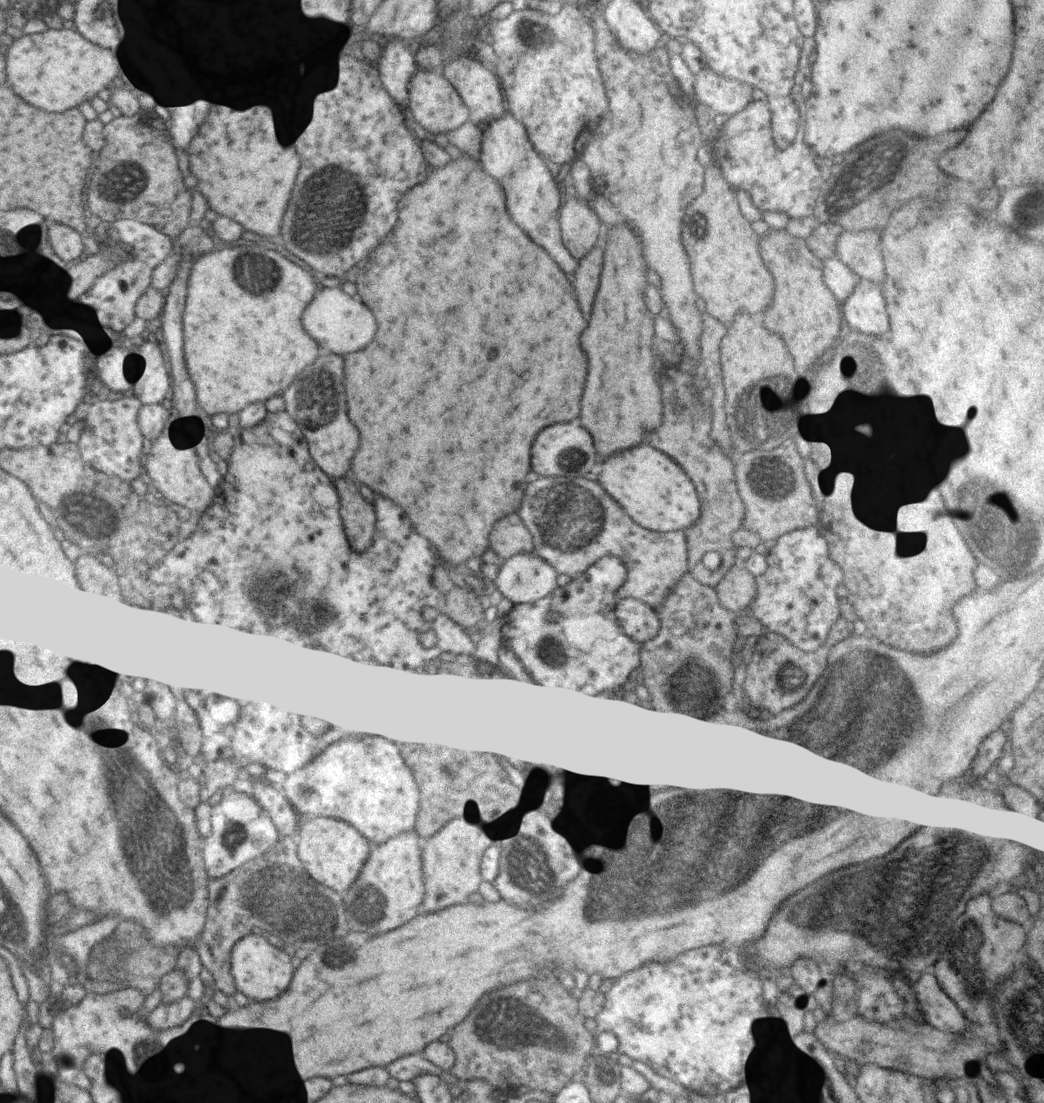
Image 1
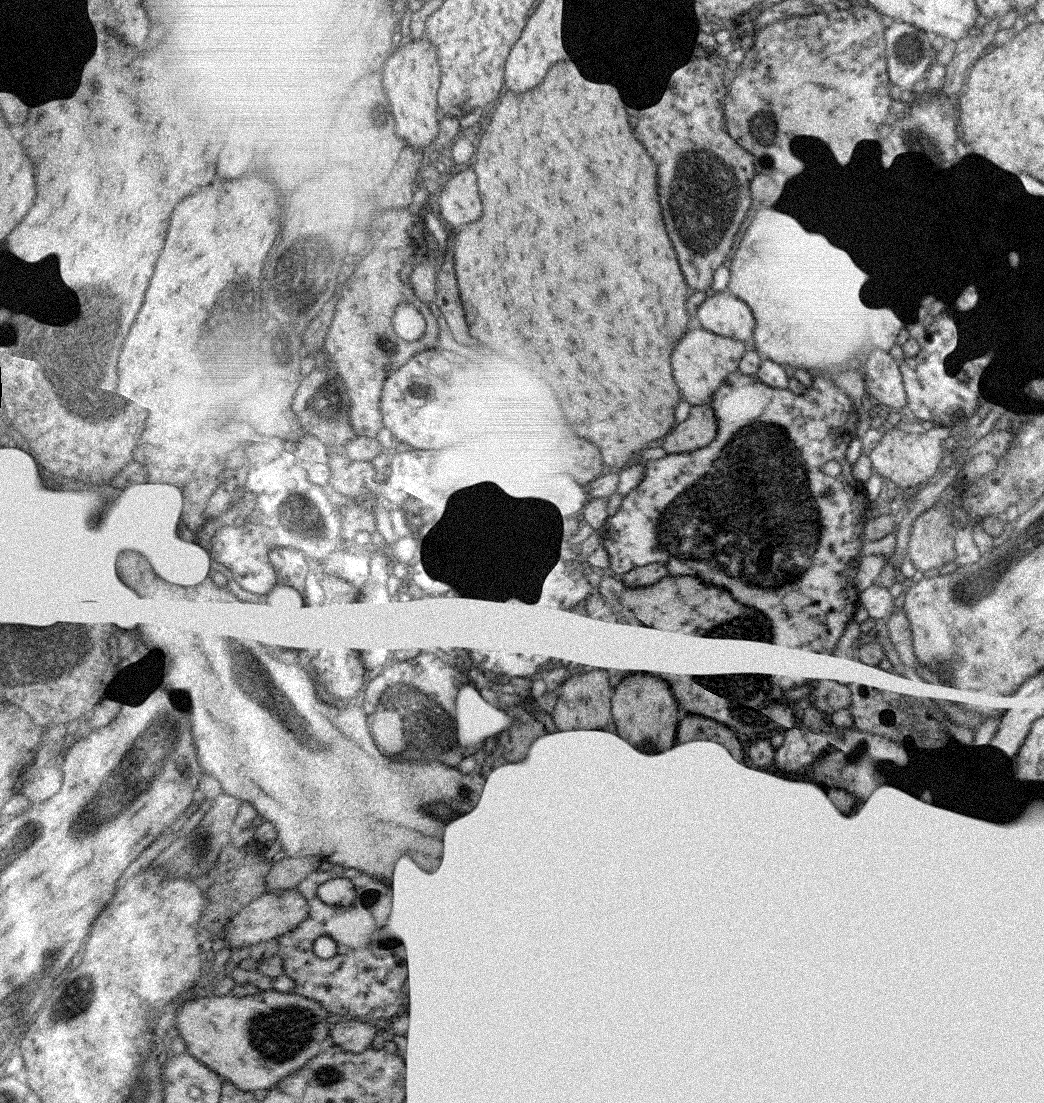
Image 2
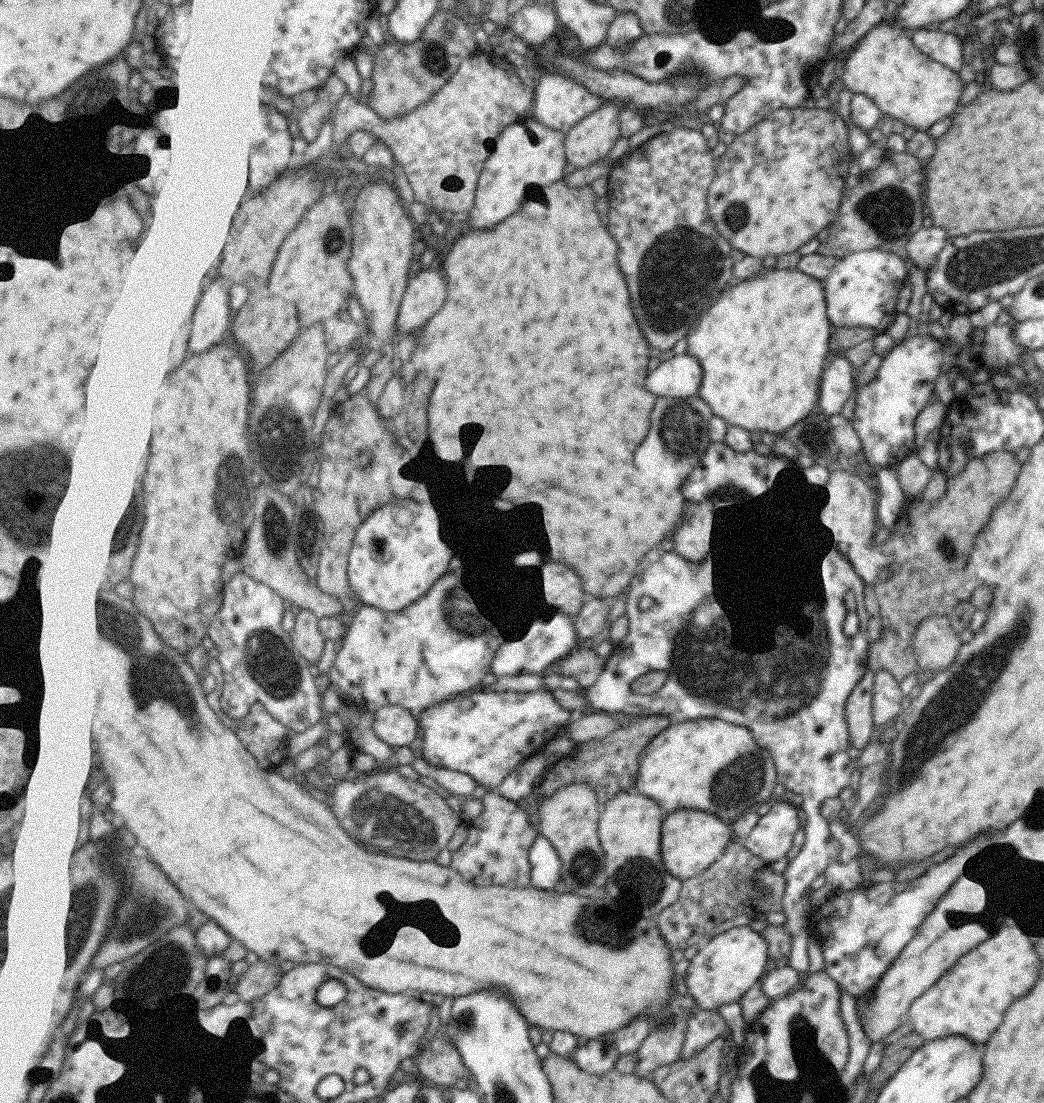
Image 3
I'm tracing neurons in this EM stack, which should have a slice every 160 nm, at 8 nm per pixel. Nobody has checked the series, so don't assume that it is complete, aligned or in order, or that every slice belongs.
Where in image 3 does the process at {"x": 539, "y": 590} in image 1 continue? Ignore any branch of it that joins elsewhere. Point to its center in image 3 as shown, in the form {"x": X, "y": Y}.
{"x": 543, "y": 642}

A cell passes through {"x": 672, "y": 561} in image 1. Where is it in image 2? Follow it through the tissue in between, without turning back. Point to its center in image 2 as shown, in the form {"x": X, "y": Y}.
{"x": 437, "y": 495}

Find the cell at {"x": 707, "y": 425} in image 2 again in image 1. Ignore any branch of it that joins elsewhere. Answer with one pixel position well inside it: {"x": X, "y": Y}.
{"x": 358, "y": 515}

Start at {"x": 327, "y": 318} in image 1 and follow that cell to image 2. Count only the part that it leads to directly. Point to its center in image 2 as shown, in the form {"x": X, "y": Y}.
{"x": 723, "y": 314}

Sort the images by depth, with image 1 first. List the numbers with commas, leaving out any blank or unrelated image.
1, 3, 2

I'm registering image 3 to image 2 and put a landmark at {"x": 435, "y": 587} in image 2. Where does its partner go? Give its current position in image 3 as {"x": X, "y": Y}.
{"x": 392, "y": 744}

